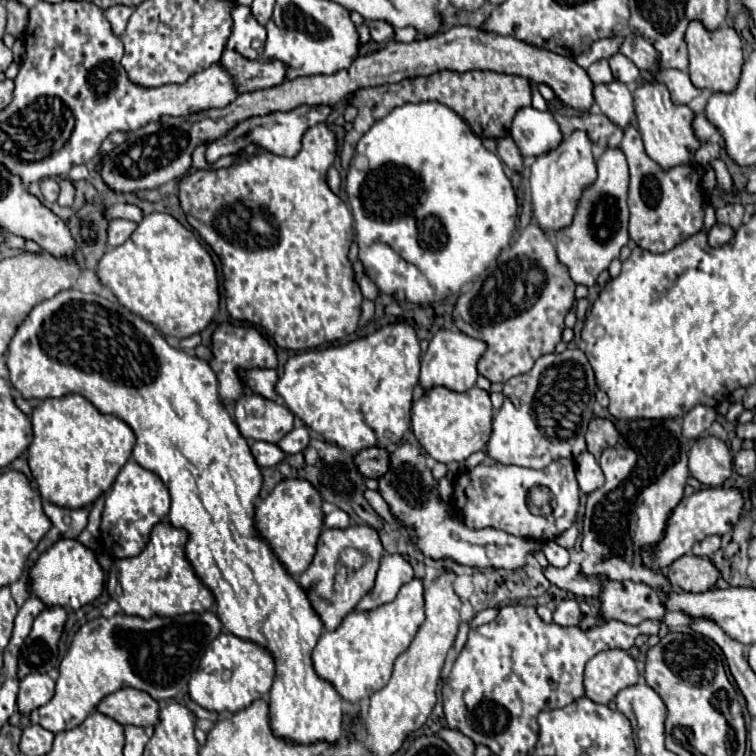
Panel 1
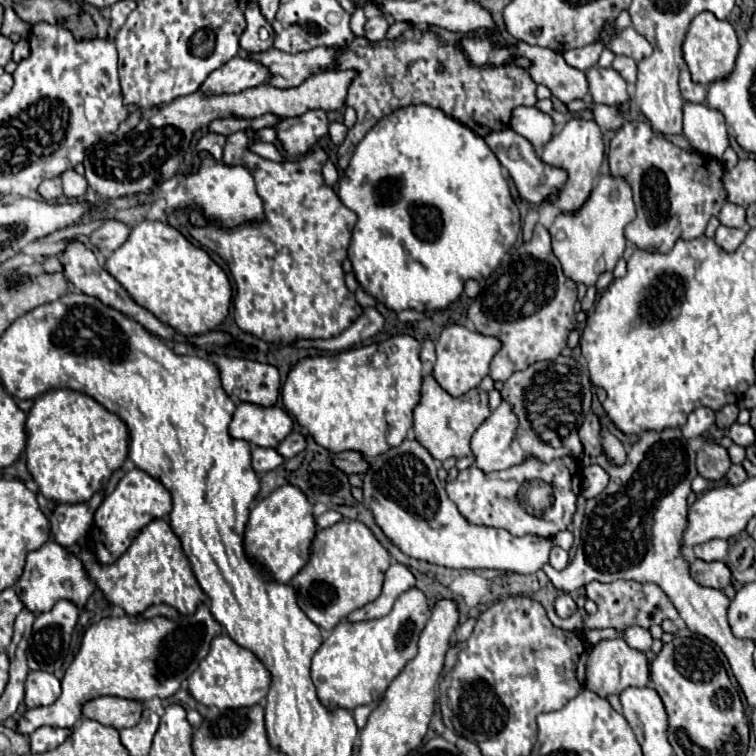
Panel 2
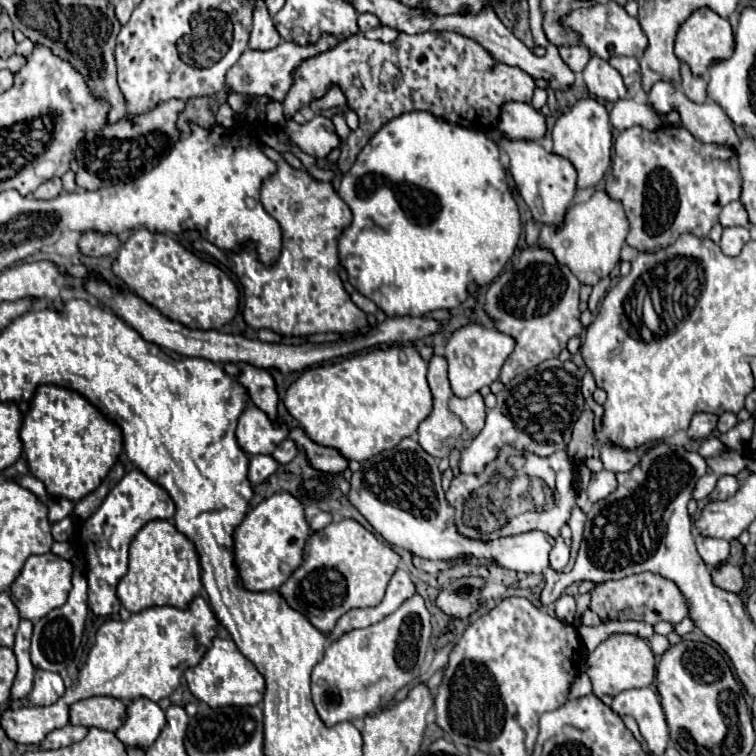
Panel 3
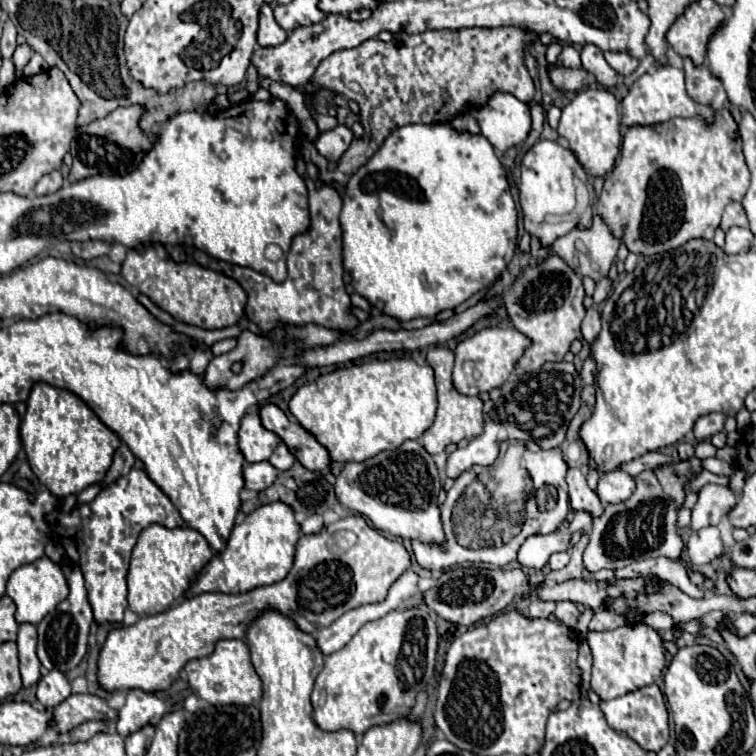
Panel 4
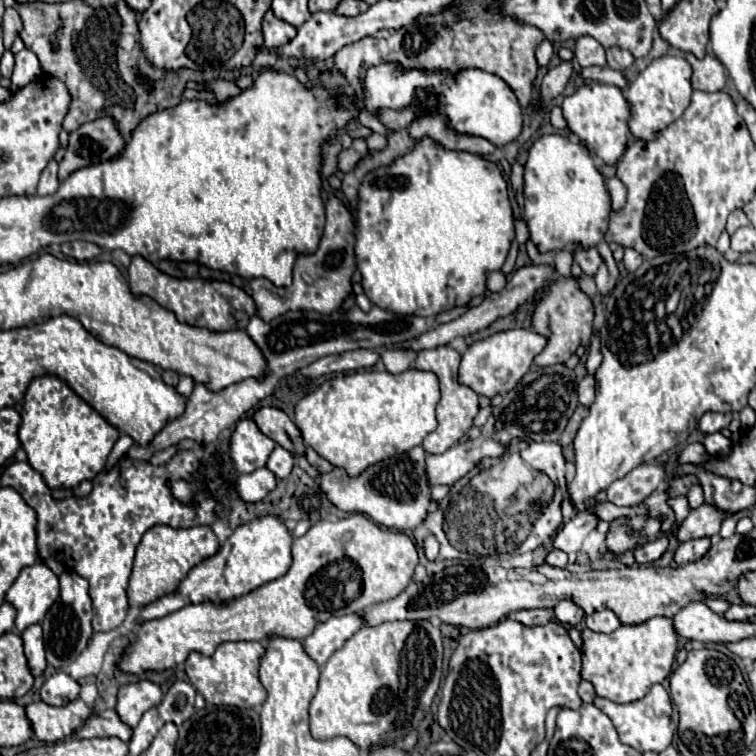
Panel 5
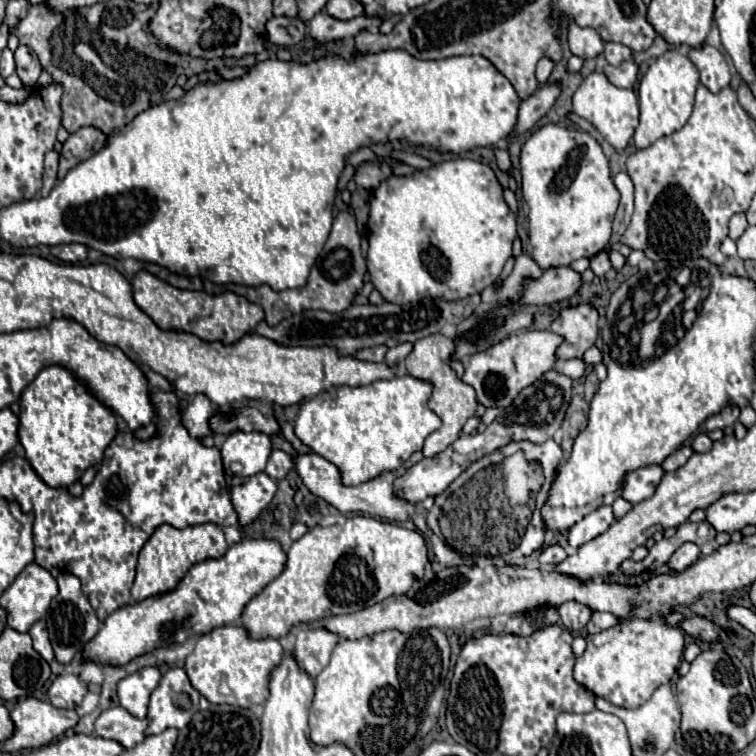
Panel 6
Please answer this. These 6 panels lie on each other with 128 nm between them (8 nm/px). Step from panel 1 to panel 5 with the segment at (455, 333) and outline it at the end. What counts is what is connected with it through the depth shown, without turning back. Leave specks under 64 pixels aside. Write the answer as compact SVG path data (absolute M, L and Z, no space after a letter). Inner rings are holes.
M524 328L500 332L486 340L478 340L462 356L458 380L460 384L470 386L480 396L488 396L488 398L494 398L498 394L504 396L518 386L518 382L534 366L534 358L546 348L546 344L548 338L544 338L534 330L524 330Z

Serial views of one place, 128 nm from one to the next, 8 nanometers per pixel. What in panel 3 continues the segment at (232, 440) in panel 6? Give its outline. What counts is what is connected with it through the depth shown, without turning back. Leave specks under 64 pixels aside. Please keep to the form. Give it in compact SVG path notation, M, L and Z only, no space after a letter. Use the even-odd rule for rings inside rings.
M248 404L236 428L236 440L246 454L272 454L284 438L288 438L288 426L284 422L272 422L260 408Z

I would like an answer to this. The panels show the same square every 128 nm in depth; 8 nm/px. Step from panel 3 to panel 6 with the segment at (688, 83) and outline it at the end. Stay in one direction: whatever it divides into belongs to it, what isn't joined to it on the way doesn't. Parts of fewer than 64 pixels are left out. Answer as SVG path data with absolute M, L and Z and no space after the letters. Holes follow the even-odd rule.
M704 44L700 48L692 48L688 58L694 62L694 66L700 72L700 82L710 92L720 92L730 84L730 66L724 60L722 52Z

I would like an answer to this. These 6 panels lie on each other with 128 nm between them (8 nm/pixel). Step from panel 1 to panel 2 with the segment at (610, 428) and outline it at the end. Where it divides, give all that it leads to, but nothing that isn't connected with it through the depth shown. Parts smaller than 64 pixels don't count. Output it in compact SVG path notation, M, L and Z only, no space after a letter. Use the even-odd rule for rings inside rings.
M588 412L584 424L580 426L580 442L584 446L584 452L590 456L600 456L600 422L594 412Z

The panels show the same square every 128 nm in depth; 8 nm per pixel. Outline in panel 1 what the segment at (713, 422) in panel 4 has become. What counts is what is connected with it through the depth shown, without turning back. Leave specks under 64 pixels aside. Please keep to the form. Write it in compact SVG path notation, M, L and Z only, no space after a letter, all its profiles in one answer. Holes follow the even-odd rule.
M694 406L684 418L682 418L682 434L686 438L698 438L704 430L712 426L716 420L716 410L710 406Z

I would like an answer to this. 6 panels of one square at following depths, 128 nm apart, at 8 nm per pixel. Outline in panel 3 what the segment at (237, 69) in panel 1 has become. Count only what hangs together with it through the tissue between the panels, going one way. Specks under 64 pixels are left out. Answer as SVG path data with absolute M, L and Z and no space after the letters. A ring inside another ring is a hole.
M428 30L428 32L420 32L420 34L404 34L400 32L398 38L390 44L384 44L380 40L368 40L364 38L364 34L354 34L346 40L342 40L336 48L314 56L312 60L304 60L304 64L296 70L296 80L292 84L292 92L288 92L288 100L282 102L284 106L284 116L290 120L298 110L310 106L314 100L326 96L326 92L338 86L346 98L348 98L348 106L358 114L360 118L360 126L358 130L354 130L340 152L340 160L338 160L338 170L342 174L346 174L350 170L350 166L354 164L356 156L360 154L360 150L370 142L370 138L392 118L398 118L400 114L406 112L430 112L436 118L442 118L446 122L452 124L460 124L466 128L474 128L474 130L482 130L482 132L490 132L492 128L496 128L496 110L500 110L500 106L508 100L518 100L518 102L530 102L536 82L530 74L526 74L524 70L516 68L516 66L508 66L504 62L498 62L482 44L478 44L472 38L466 38L458 32L436 32L436 30Z

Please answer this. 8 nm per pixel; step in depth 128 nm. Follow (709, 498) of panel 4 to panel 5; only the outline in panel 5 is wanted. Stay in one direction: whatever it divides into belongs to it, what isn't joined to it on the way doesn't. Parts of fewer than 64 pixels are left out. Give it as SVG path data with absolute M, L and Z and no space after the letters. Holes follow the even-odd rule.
M702 504L698 510L690 510L688 518L682 522L680 532L676 534L678 542L688 542L694 538L712 538L718 534L722 520L716 520L716 512L708 508L708 504Z

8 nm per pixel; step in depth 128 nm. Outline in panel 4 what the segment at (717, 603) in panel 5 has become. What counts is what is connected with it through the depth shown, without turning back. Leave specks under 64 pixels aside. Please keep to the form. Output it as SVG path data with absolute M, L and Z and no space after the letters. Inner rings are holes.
M666 556L636 560L630 566L616 570L614 578L610 578L610 582L618 580L618 578L632 578L632 576L660 576L662 580L672 582L676 588L680 588L690 598L704 598L706 596L706 592L702 588L698 588L696 584L690 582L688 570L682 564L678 564Z

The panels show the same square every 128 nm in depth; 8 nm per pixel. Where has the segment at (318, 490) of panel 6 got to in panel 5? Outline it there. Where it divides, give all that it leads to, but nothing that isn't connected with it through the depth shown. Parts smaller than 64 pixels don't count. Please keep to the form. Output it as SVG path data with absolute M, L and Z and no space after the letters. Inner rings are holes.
M416 446L400 456L374 464L358 478L350 478L342 468L332 468L330 472L320 472L320 488L338 510L362 512L386 528L404 532L416 528L426 518L430 504L430 488L424 480L424 458L424 448Z

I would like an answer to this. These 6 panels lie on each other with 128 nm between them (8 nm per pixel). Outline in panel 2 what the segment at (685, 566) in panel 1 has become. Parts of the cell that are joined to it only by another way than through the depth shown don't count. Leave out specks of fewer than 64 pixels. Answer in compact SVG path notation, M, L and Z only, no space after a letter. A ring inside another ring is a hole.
M694 560L692 562L692 578L708 588L720 588L724 590L732 582L732 572L724 562L704 562L704 560Z

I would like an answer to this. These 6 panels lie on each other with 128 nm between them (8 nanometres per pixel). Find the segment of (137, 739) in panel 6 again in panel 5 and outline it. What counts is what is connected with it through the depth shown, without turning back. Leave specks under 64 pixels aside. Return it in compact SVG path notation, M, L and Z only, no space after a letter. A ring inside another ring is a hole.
M104 710L102 714L96 714L84 722L84 726L76 732L80 738L106 738L116 736L122 742L130 742L132 728L120 720L116 710Z

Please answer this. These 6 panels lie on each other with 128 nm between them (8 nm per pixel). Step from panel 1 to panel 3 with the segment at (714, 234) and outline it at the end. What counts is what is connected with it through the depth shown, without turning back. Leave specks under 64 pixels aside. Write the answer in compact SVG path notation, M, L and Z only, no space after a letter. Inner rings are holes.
M724 228L720 248L728 256L738 256L742 246L750 240L750 232L746 228Z

